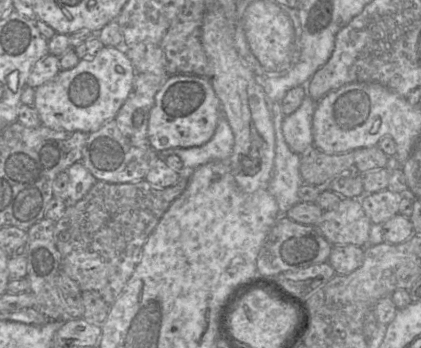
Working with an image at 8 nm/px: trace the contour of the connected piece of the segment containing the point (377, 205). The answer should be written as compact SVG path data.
M389 189L363 194L360 198L362 208L373 224L383 224L398 214L400 201L401 195Z

